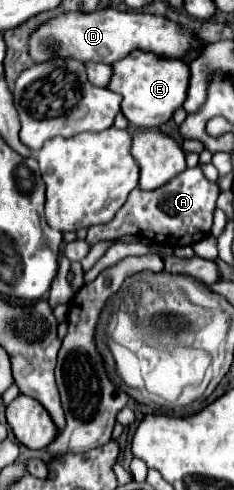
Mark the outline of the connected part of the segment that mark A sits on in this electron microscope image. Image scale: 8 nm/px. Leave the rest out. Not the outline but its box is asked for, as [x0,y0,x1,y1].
[86,167,218,247]

